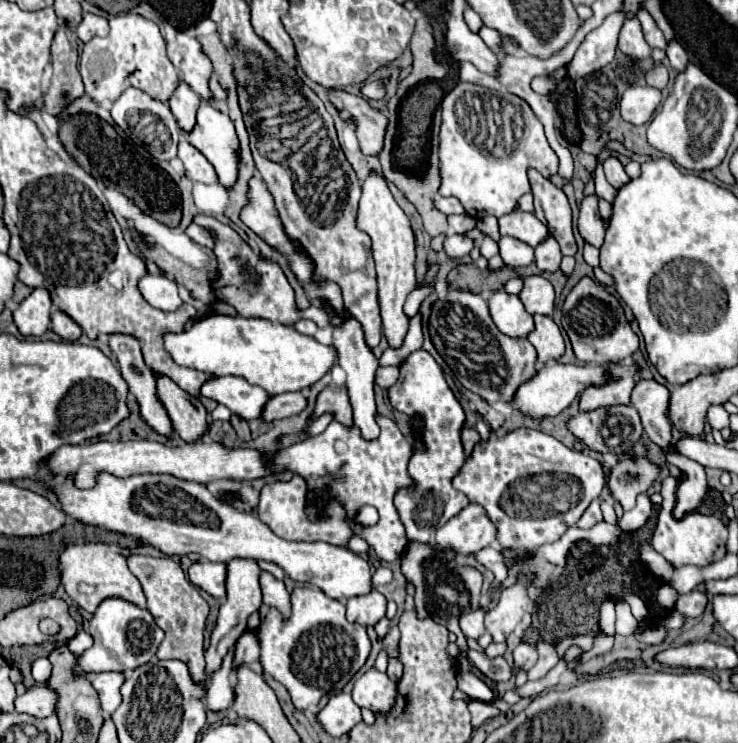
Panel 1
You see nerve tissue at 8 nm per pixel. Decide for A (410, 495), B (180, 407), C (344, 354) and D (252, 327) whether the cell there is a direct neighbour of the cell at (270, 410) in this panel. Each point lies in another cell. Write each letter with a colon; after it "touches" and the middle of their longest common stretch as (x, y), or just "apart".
A: apart
B: apart
C: apart
D: touches (286, 392)

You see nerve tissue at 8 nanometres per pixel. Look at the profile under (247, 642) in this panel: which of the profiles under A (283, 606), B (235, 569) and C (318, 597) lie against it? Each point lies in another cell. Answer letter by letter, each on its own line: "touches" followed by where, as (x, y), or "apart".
A: apart
B: touches (238, 638)
C: touches (259, 645)

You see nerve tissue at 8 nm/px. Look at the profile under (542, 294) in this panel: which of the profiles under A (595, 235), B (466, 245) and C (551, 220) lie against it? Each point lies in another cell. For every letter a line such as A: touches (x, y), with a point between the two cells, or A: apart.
A: apart
B: apart
C: apart

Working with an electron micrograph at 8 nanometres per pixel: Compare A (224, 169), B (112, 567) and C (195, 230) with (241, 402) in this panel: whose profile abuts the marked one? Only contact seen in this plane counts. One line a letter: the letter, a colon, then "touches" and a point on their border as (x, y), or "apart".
A: apart
B: apart
C: apart

